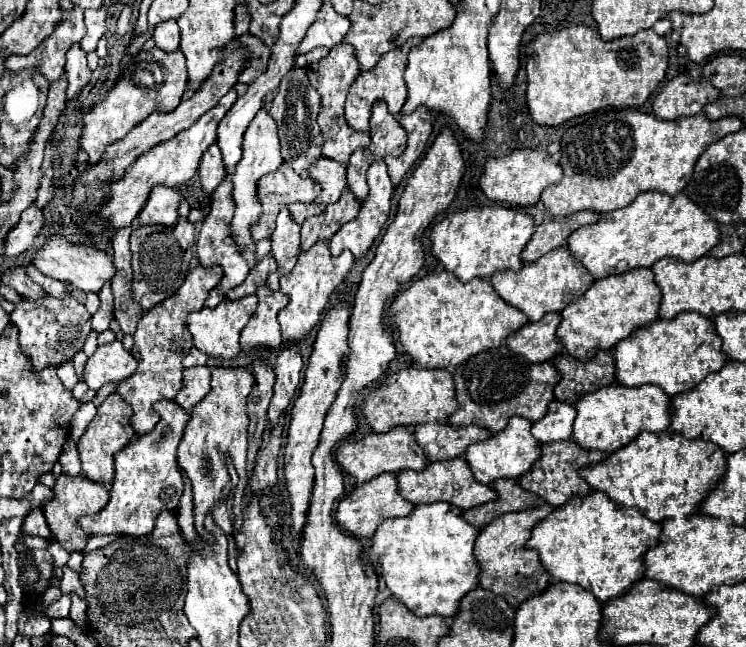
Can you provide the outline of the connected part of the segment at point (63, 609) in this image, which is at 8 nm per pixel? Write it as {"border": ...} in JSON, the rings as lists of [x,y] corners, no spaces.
{"border":[[[62,595],[56,603],[52,603],[52,605],[46,609],[46,615],[48,615],[50,619],[54,619],[54,617],[68,617],[70,605],[72,605],[70,595]]]}

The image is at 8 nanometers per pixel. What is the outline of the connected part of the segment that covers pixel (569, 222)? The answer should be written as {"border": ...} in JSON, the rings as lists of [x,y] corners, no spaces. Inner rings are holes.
{"border":[[[580,211],[574,215],[568,215],[566,219],[550,219],[536,227],[534,234],[522,253],[524,263],[532,263],[540,259],[542,255],[550,253],[556,247],[562,247],[568,243],[568,237],[584,227],[584,225],[594,225],[600,219],[596,211]]]}

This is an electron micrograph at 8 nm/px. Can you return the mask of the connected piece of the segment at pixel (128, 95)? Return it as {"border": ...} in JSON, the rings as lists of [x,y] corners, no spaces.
{"border":[[[158,47],[142,51],[134,57],[130,69],[116,81],[116,85],[106,93],[106,97],[94,105],[94,111],[84,115],[84,133],[80,137],[80,147],[88,153],[88,163],[96,165],[108,145],[126,137],[140,121],[152,113],[170,113],[180,105],[180,99],[188,87],[186,61],[180,51],[166,53]]]}

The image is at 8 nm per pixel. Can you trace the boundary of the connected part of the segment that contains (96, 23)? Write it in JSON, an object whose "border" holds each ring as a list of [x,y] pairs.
{"border":[[[102,7],[100,11],[84,11],[84,17],[86,17],[86,37],[84,41],[80,43],[80,47],[86,51],[86,53],[92,53],[96,51],[96,45],[98,45],[98,39],[104,35],[106,31],[106,9]]]}

